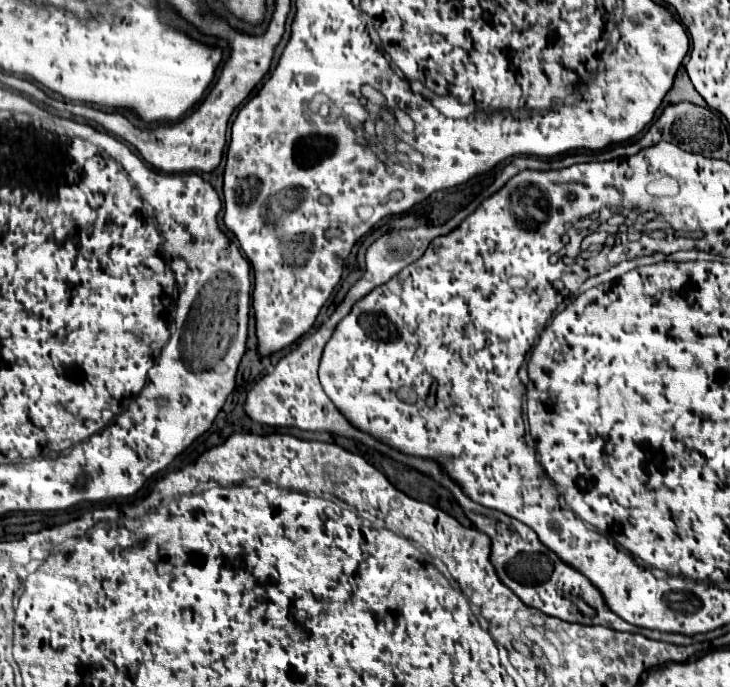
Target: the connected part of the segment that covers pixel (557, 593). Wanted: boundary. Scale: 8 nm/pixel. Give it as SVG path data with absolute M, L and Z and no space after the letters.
M444 477L442 483L446 489L452 491L452 495L456 497L456 501L462 505L466 517L480 529L484 531L490 539L492 539L492 555L490 561L496 567L496 573L500 577L500 581L510 587L528 607L534 607L546 615L570 621L570 623L586 623L586 625L604 625L616 631L632 631L632 633L642 633L644 637L650 639L660 639L666 643L676 643L676 645L690 645L696 641L702 641L704 637L686 637L680 633L662 633L662 631L650 631L650 629L638 629L630 623L626 623L624 619L620 619L616 613L612 613L606 607L606 601L602 597L602 593L582 575L578 573L572 565L560 561L560 557L556 557L556 553L552 553L548 547L544 547L538 539L538 535L524 525L522 521L508 517L500 511L490 511L484 509L482 505L470 501L462 489L450 481L448 477Z

